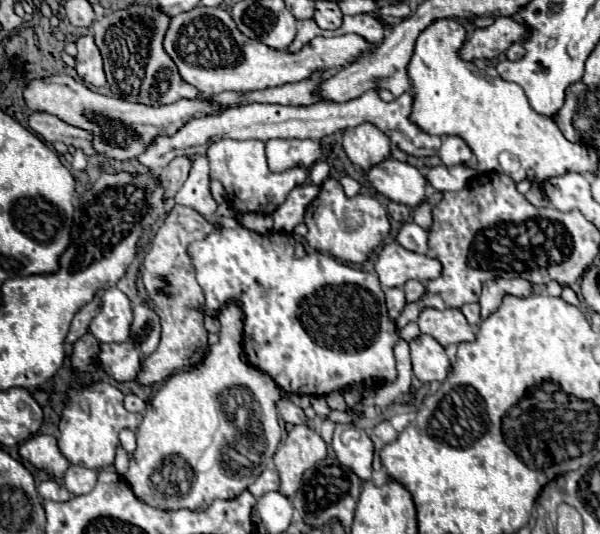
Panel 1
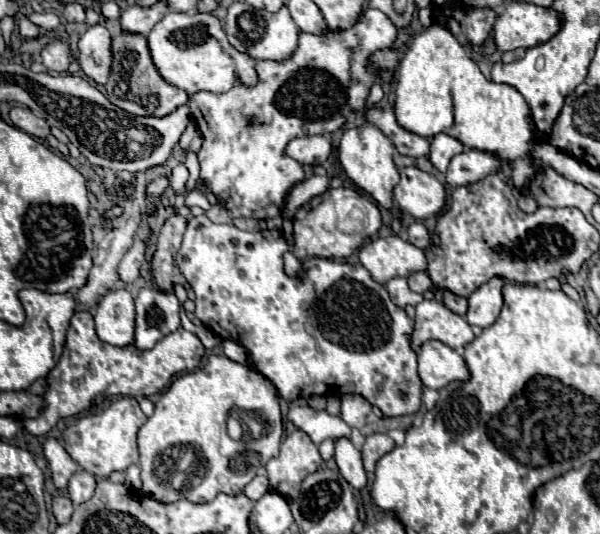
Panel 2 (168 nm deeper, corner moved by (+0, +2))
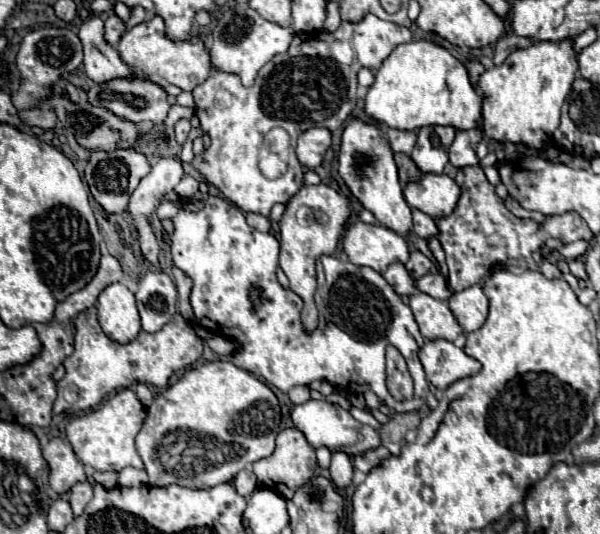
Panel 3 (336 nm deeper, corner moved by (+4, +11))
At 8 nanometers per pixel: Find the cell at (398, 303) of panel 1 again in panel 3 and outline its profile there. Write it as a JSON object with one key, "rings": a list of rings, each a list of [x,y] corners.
{"rings":[[[391,264],[385,272],[383,272],[383,278],[393,286],[393,290],[401,296],[401,294],[415,294],[415,288],[413,288],[413,280],[409,276],[409,272],[405,270],[403,264]]]}

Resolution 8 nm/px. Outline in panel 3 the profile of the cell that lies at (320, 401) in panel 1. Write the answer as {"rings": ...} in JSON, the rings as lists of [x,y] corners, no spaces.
{"rings":[[[335,452],[333,458],[331,458],[331,466],[329,466],[329,472],[331,472],[331,480],[335,482],[337,488],[347,488],[353,480],[353,464],[351,464],[351,458],[345,454],[345,452]]]}

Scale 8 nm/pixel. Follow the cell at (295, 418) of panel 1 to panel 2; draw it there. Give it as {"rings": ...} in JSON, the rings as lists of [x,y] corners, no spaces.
{"rings":[[[309,405],[291,407],[287,417],[295,423],[297,429],[305,431],[315,445],[319,445],[323,439],[335,441],[341,437],[351,437],[351,427],[341,417],[331,417],[327,411],[317,411]]]}

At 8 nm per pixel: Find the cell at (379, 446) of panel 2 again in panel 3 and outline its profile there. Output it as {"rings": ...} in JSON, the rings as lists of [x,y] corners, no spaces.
{"rings":[[[377,446],[377,448],[371,448],[371,450],[367,450],[365,454],[357,454],[357,456],[353,456],[353,466],[357,468],[357,470],[361,470],[361,472],[369,472],[375,464],[379,464],[383,458],[387,458],[389,456],[389,450],[385,448],[385,446]]]}

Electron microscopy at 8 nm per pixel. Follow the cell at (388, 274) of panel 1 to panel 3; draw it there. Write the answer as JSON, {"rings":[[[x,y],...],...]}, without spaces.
{"rings":[[[355,222],[343,238],[347,258],[357,266],[369,266],[375,272],[385,272],[389,264],[409,260],[409,244],[397,232],[385,226]]]}

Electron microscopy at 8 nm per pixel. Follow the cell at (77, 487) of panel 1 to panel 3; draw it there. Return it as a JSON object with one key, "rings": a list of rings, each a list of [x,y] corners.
{"rings":[[[79,482],[69,490],[69,502],[73,508],[73,514],[79,516],[83,512],[83,508],[89,504],[89,500],[93,498],[93,488],[89,482]]]}

